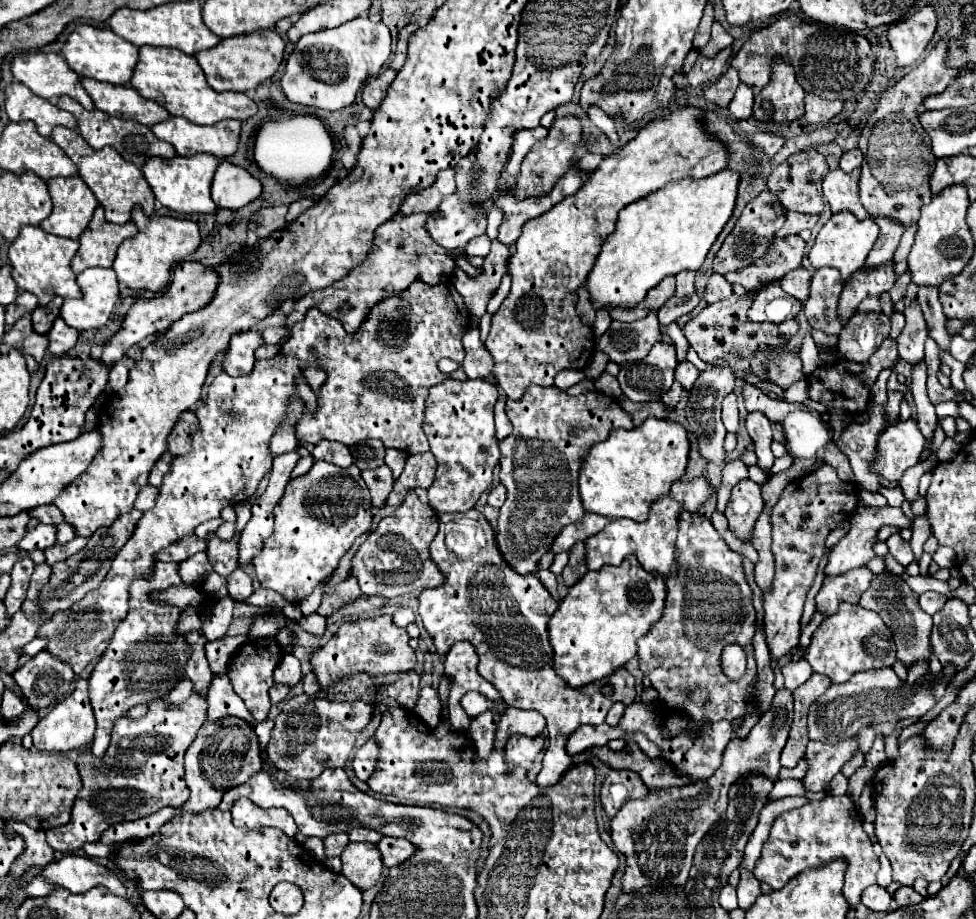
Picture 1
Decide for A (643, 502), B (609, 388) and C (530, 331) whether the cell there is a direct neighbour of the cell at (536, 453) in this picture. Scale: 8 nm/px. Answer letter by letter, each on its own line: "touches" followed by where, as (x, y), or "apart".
A: touches (585, 455)
B: touches (605, 394)
C: touches (527, 387)

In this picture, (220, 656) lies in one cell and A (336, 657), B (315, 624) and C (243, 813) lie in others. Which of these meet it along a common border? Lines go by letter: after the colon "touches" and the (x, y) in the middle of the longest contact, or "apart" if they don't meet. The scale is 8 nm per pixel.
A: apart
B: apart
C: apart

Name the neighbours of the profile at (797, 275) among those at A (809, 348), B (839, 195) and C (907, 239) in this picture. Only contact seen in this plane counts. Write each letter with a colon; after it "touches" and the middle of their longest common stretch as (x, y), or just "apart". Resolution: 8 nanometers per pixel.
A: apart
B: apart
C: apart

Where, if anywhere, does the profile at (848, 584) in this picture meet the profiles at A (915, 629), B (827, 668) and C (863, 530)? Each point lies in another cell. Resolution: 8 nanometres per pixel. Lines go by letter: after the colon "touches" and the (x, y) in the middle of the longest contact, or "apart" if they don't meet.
A: touches (867, 589)
B: touches (839, 605)
C: touches (845, 572)

